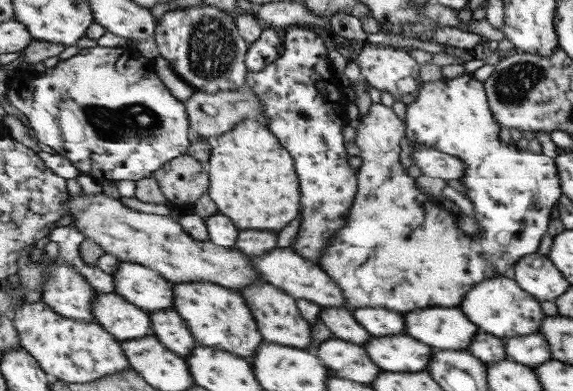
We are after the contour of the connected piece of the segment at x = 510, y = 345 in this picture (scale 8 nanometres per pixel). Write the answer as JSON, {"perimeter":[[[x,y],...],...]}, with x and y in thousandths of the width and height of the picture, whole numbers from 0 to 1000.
{"perimeter":[[[944,852],[885,864],[881,867],[881,882],[888,921],[932,944],[967,921],[953,857]]]}

